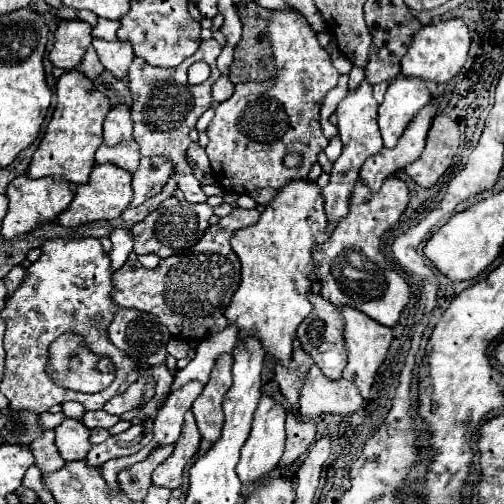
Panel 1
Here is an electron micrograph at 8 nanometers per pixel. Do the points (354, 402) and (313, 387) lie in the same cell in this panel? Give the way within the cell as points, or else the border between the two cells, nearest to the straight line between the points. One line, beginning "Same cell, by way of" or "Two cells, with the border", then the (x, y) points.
Same cell, by way of (332, 402)

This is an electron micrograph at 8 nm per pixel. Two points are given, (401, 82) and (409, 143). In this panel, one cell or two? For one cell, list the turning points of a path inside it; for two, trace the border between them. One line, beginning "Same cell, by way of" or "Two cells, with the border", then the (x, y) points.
Two cells, with the border (391, 148), (396, 147), (400, 136), (404, 135), (412, 120), (415, 120), (416, 116), (425, 108)

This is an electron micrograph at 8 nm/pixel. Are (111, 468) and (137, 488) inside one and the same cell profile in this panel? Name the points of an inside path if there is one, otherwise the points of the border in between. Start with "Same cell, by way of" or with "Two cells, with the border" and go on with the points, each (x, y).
Two cells, with the border (120, 488), (117, 481), (118, 474), (125, 467), (142, 462), (153, 451)

